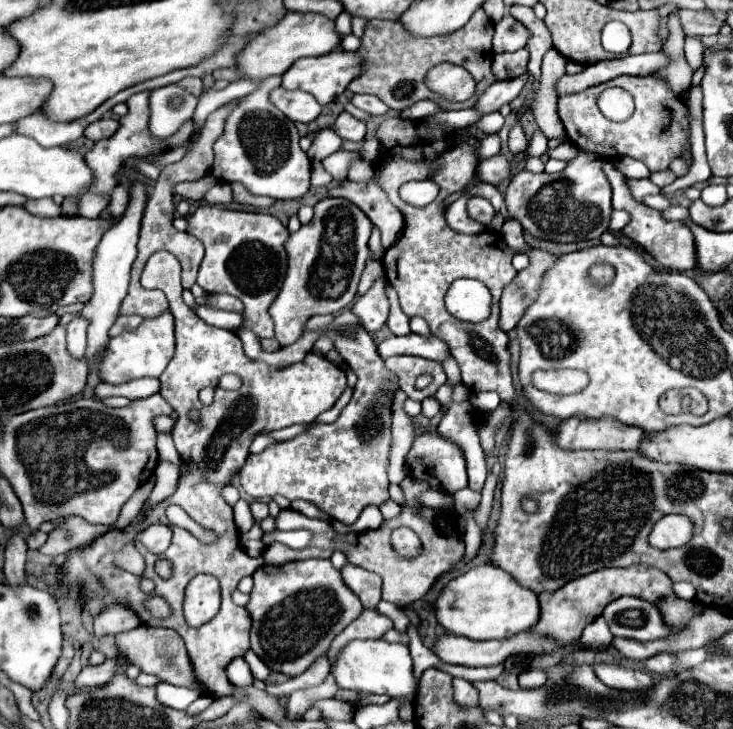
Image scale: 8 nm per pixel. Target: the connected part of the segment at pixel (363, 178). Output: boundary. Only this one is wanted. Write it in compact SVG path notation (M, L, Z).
M367 160L353 162L353 166L349 170L349 180L353 180L353 182L371 182L373 178L375 178L375 170L373 170L371 162L367 162Z

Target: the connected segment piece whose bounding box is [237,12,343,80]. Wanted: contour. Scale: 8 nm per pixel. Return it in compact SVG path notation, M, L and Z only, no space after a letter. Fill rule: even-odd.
M291 12L277 26L267 28L247 44L247 48L237 56L237 68L249 80L265 80L267 76L287 72L287 68L299 58L329 54L341 44L341 40L343 36L335 30L335 22L327 16Z

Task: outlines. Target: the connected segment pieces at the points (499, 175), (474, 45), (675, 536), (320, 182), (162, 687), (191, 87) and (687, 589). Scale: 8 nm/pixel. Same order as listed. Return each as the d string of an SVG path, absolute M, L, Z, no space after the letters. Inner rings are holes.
M497 154L493 158L483 160L477 166L477 170L479 170L479 176L483 178L483 182L489 182L489 184L497 186L497 184L501 184L511 174L513 164L503 154Z
M479 8L463 28L459 28L447 36L431 36L427 40L409 36L409 32L399 22L371 20L361 38L361 48L357 50L359 56L365 58L367 72L363 76L359 76L357 80L353 80L349 84L349 90L353 94L379 96L391 110L397 110L397 112L411 108L419 100L435 100L435 104L439 104L439 108L443 108L443 110L473 108L477 98L483 94L483 90L495 82L493 72L491 72L491 62L493 62L491 38L493 38L493 22L487 18L483 8ZM441 62L451 62L451 64L463 66L465 70L469 70L473 74L477 88L469 100L449 102L441 96L433 96L433 92L425 86L423 78L425 78L427 70Z
M669 514L663 516L649 536L649 542L655 548L671 548L671 546L685 546L693 536L693 522L683 514Z
M313 162L313 170L311 170L311 184L313 188L321 188L321 186L327 186L331 182L331 174L325 172L325 168L321 166L321 162Z
M161 682L157 686L157 700L163 704L163 706L169 706L169 708L175 708L175 710L187 710L187 706L191 702L195 702L201 694L197 690L191 690L191 688L179 688L179 686L173 686L173 684L167 684L167 682Z
M183 78L183 80L179 82L179 86L185 88L187 92L191 92L193 96L201 96L201 92L203 92L203 82L201 82L201 78Z
M684 582L673 583L674 593L682 599L691 601L696 596L696 590L689 584Z

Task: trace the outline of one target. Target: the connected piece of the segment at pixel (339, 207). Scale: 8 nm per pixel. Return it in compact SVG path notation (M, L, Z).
M323 198L315 204L315 216L309 224L303 224L297 232L293 232L285 244L287 250L287 274L283 288L279 290L275 302L269 308L271 318L275 320L275 338L281 346L289 346L301 338L303 326L315 314L335 314L349 308L357 296L357 286L367 264L369 248L367 240L371 234L371 220L349 200L345 198Z

